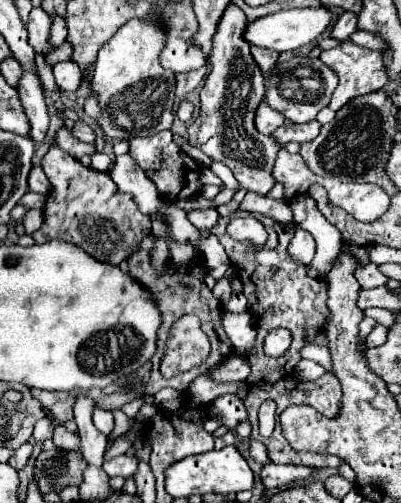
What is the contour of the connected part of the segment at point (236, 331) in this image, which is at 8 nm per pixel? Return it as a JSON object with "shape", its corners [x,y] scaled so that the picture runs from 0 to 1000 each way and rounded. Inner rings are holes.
{"shape":[[[556,612],[551,628],[556,652],[581,694],[606,710],[626,706],[641,664],[633,630],[618,618],[576,624],[564,612]]]}

